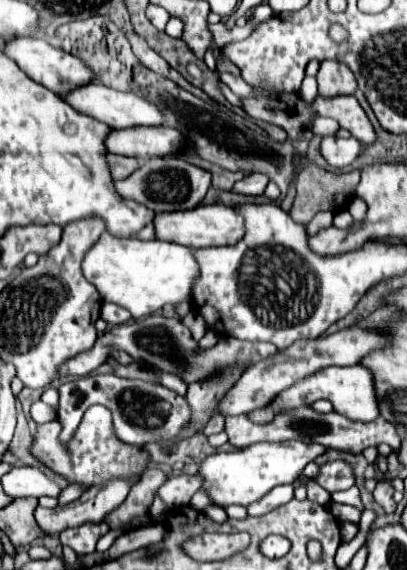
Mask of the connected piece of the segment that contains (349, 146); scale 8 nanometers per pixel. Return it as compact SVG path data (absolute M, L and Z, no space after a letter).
M323 137L321 139L321 157L331 165L331 167L347 167L351 165L359 155L363 147L359 145L357 139L341 139L341 137Z

